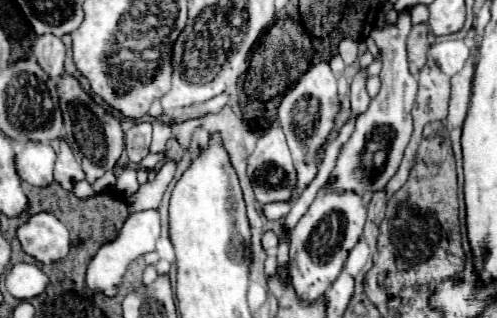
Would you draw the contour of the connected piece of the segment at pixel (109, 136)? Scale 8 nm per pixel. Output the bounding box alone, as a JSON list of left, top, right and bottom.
[57,73,125,181]

